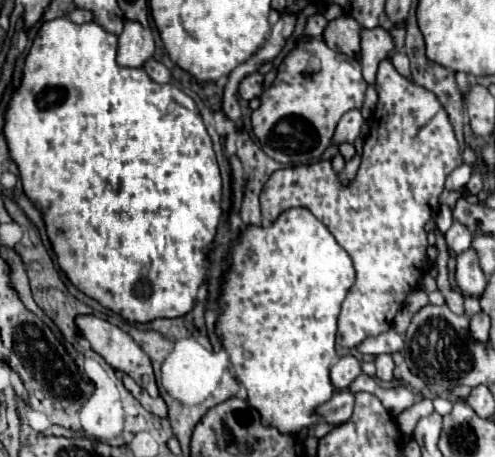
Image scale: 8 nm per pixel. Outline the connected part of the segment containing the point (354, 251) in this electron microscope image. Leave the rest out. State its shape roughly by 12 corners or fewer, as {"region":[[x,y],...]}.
{"region":[[383,60],[355,180],[273,172],[263,224],[307,208],[351,256],[345,350],[387,332],[427,272],[425,222],[459,142]]}

